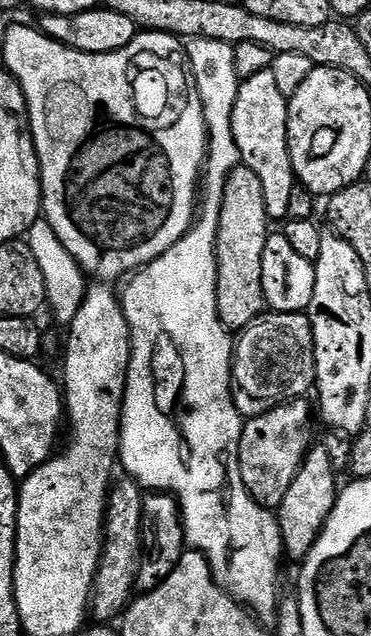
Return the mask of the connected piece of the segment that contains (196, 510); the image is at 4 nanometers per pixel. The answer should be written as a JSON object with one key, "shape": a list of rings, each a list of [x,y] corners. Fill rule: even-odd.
{"shape":[[[196,37],[189,44],[188,56],[204,107],[208,134],[204,176],[200,181],[200,212],[189,231],[171,249],[164,251],[164,255],[137,270],[125,282],[126,290],[120,293],[122,310],[128,319],[132,339],[126,399],[122,403],[120,465],[130,472],[127,474],[143,490],[173,493],[182,511],[186,545],[206,555],[210,570],[214,572],[214,582],[235,601],[253,610],[259,618],[273,618],[280,600],[278,564],[284,561],[282,536],[277,516],[271,510],[257,505],[248,495],[244,479],[240,479],[238,444],[244,417],[238,414],[234,397],[230,394],[234,341],[231,330],[218,319],[216,303],[218,264],[214,244],[218,234],[222,196],[228,175],[240,164],[236,139],[232,135],[232,107],[236,107],[240,82],[236,75],[234,46],[216,39]]]}

